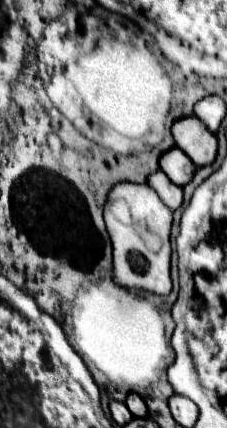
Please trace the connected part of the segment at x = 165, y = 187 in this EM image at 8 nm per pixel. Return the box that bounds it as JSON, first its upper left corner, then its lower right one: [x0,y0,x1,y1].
[147,171,183,209]

